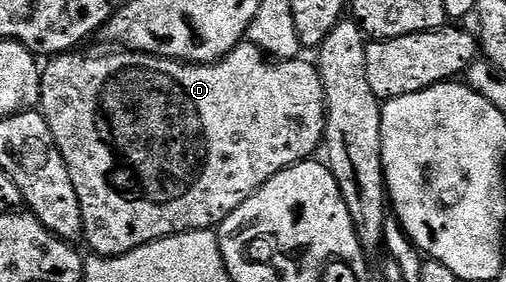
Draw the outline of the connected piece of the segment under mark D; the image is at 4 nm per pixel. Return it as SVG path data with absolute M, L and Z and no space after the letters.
M248 41L239 44L235 50L226 55L224 59L218 59L215 63L178 63L175 59L162 59L156 55L143 55L139 51L129 51L126 49L115 49L112 55L79 55L80 53L64 53L56 55L50 60L51 63L42 68L41 86L37 96L38 110L43 113L43 120L49 125L51 136L55 142L55 148L59 151L67 169L69 177L73 183L73 189L77 195L77 201L81 207L81 217L83 218L83 234L82 238L87 239L87 243L92 247L94 254L99 257L110 257L112 255L124 255L133 249L137 249L146 243L152 243L158 239L167 239L171 235L183 235L187 231L209 231L218 228L225 217L229 217L229 213L233 213L233 209L237 209L237 205L241 205L248 197L251 196L261 185L265 185L265 181L269 181L277 173L281 173L287 167L292 167L294 163L301 163L312 158L311 155L316 150L320 150L323 141L323 117L325 108L323 106L323 86L319 77L319 68L314 62L306 63L303 57L295 59L281 59L278 61L269 61L268 56L258 47Z

